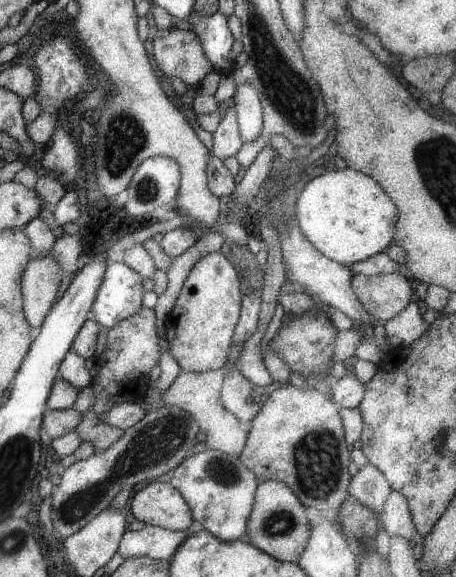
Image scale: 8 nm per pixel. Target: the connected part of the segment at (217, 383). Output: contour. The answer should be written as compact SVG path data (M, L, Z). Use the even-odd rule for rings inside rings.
M224 365L218 369L212 366L207 371L183 372L180 370L171 386L161 394L164 406L176 406L189 412L197 422L199 431L205 432L205 447L228 455L238 455L246 440L246 432L240 420L221 404L221 385L225 376Z

